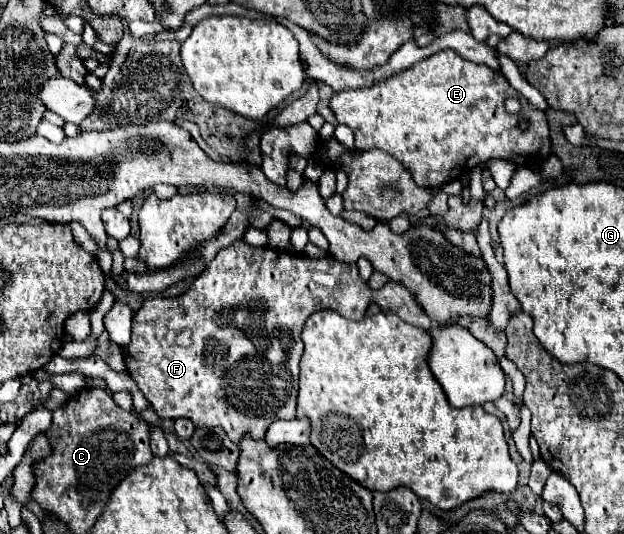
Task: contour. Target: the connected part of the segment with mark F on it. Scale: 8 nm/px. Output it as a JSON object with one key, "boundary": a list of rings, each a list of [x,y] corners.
{"boundary":[[[236,241],[232,243],[230,247],[224,247],[216,253],[216,257],[212,259],[212,263],[208,263],[208,267],[196,277],[196,281],[192,283],[192,287],[180,295],[180,297],[174,297],[174,299],[168,299],[168,297],[152,297],[152,299],[146,299],[144,305],[140,307],[138,313],[134,313],[134,319],[132,319],[132,341],[128,347],[122,347],[122,355],[124,355],[124,361],[126,361],[126,369],[130,373],[130,377],[138,383],[140,391],[146,395],[146,399],[152,403],[152,409],[158,413],[160,419],[180,419],[180,417],[186,417],[190,419],[196,427],[208,427],[208,425],[220,425],[228,437],[234,441],[234,443],[240,443],[240,439],[244,435],[250,435],[252,439],[262,439],[266,429],[270,427],[270,423],[274,419],[294,419],[296,417],[296,395],[298,395],[298,363],[300,363],[300,357],[302,357],[302,351],[304,351],[304,343],[300,339],[300,333],[302,333],[302,327],[306,323],[306,319],[314,313],[314,311],[320,311],[320,309],[336,309],[342,317],[346,319],[352,319],[352,321],[360,321],[364,317],[364,311],[368,309],[370,303],[376,303],[382,311],[392,311],[396,313],[400,319],[404,319],[406,323],[410,325],[416,325],[416,327],[422,327],[424,331],[430,331],[432,329],[432,319],[428,315],[424,315],[424,311],[420,309],[420,305],[416,303],[416,299],[412,297],[412,293],[396,283],[396,281],[388,281],[384,287],[380,289],[370,289],[368,283],[360,277],[358,273],[358,265],[356,263],[344,263],[344,261],[338,261],[338,259],[332,259],[332,257],[322,257],[322,259],[316,259],[316,257],[308,257],[306,253],[290,253],[290,251],[272,251],[272,249],[260,249],[260,247],[252,247],[244,241]]]}

